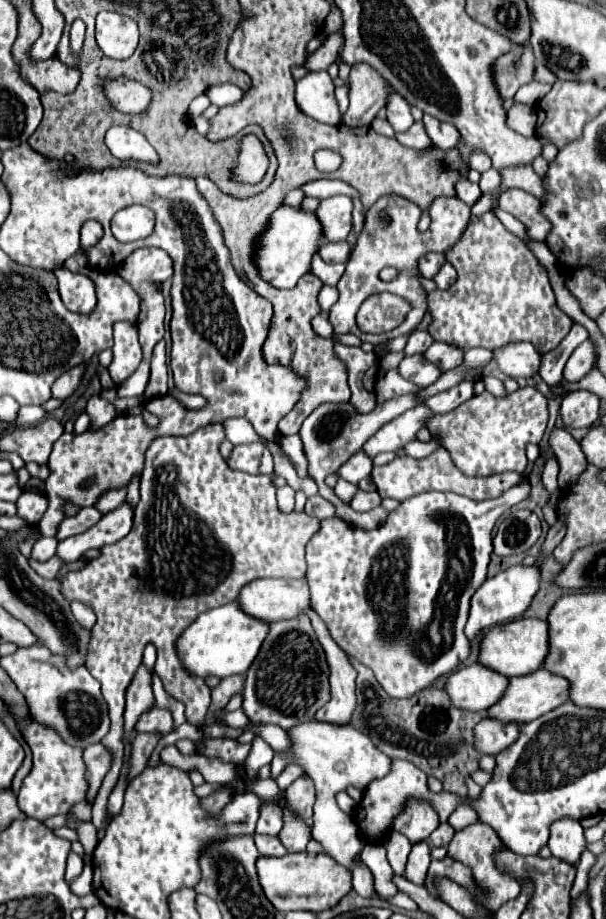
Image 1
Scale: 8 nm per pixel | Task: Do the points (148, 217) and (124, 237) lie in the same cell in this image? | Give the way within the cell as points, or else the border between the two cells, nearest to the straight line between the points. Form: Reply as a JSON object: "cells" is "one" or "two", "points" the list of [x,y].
{"cells":"one","points":[[136,230]]}

